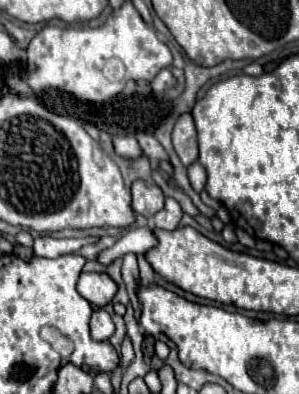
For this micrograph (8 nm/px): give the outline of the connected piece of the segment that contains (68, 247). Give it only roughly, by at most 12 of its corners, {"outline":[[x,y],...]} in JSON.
{"outline":[[99,237],[83,239],[35,239],[37,257],[61,257],[97,243]]}

